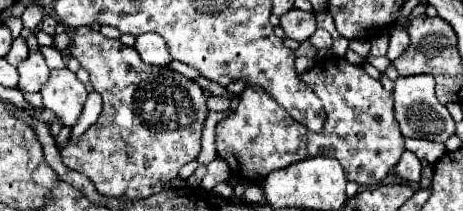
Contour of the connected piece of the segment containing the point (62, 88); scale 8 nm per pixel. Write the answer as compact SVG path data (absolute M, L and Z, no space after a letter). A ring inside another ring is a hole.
M70 69L52 71L48 83L42 87L40 93L44 97L44 107L52 109L68 127L78 121L88 97L84 83L80 83Z

